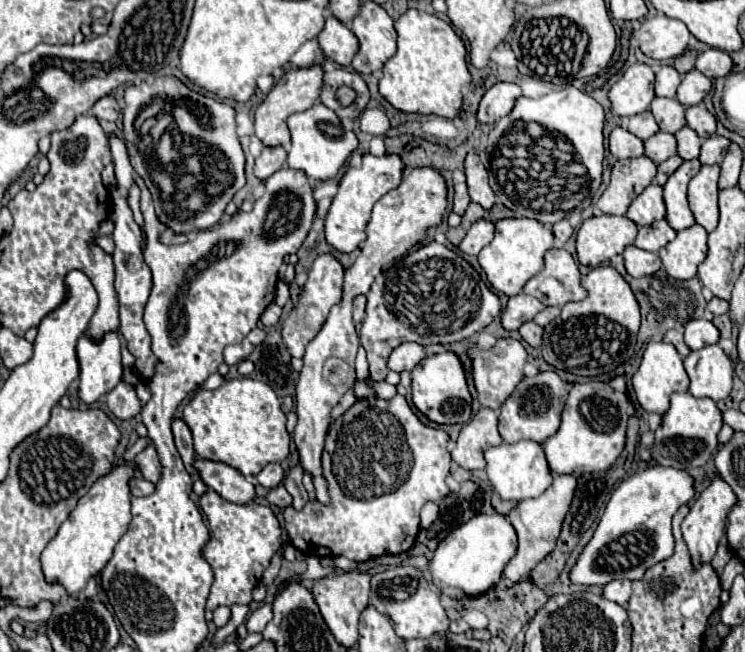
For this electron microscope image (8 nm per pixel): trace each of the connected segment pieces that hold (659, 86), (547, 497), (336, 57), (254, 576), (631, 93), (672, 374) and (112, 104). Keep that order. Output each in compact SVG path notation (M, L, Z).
M662 66L660 72L656 74L656 96L674 98L680 82L682 82L682 76L676 72L674 66Z
M556 476L552 486L544 494L540 494L538 498L522 500L512 508L508 518L514 526L514 530L518 532L518 552L504 568L506 578L510 578L510 580L526 578L536 568L536 564L542 562L554 550L556 540L562 530L562 522L570 510L576 486L578 486L578 482L574 476Z
M326 12L326 26L318 34L318 42L330 60L346 68L358 52L358 38L354 36L354 32L338 18L334 18L330 12Z
M208 490L200 496L200 508L210 522L210 542L204 550L204 556L214 572L214 582L208 596L208 610L216 606L232 604L250 604L252 590L260 582L262 572L268 568L270 558L282 544L282 528L278 518L268 506L238 506L226 502L214 490Z
M648 64L630 66L624 76L610 88L612 112L616 116L636 116L648 110L654 100L654 72Z
M648 342L646 352L642 356L642 364L638 368L638 372L632 378L632 386L636 390L636 398L640 402L640 406L646 412L656 412L656 414L664 414L666 408L670 406L670 394L674 392L686 392L690 386L690 378L684 370L682 364L682 356L678 354L678 350L672 344L666 342Z
M104 96L100 100L96 100L96 104L92 106L92 112L98 120L116 120L118 114L120 114L120 106L116 102L116 98L112 96Z

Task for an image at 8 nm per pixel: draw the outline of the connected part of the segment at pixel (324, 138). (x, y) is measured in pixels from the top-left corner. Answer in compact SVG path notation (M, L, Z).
M322 102L314 104L308 110L292 114L288 118L288 128L292 134L292 146L288 152L288 166L296 168L296 170L304 170L306 176L310 176L314 180L334 178L338 174L338 170L342 168L342 164L346 162L346 158L358 146L358 140L354 138L354 134L350 134L350 138L348 138L342 124L340 124L340 118L334 114L334 110L326 108Z

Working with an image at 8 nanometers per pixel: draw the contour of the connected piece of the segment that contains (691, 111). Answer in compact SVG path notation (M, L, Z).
M696 104L696 106L686 108L686 124L692 130L696 130L696 134L702 140L716 134L716 118L706 110L704 104Z

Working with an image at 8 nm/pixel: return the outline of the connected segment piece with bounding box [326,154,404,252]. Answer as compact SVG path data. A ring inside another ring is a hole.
M384 154L384 156L362 156L360 168L348 168L342 176L338 194L332 200L332 206L326 216L326 240L340 252L352 252L358 244L366 238L366 224L370 220L370 212L374 204L390 190L394 190L402 182L404 162L398 154Z

